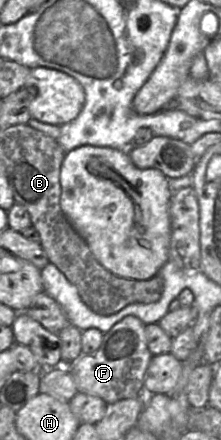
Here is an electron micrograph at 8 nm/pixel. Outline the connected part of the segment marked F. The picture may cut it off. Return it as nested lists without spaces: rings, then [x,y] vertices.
[[[127,316],[104,334],[96,352],[81,354],[72,364],[64,365],[70,370],[78,392],[99,397],[107,404],[144,396],[145,373],[153,357],[147,345],[145,328],[139,318]]]

